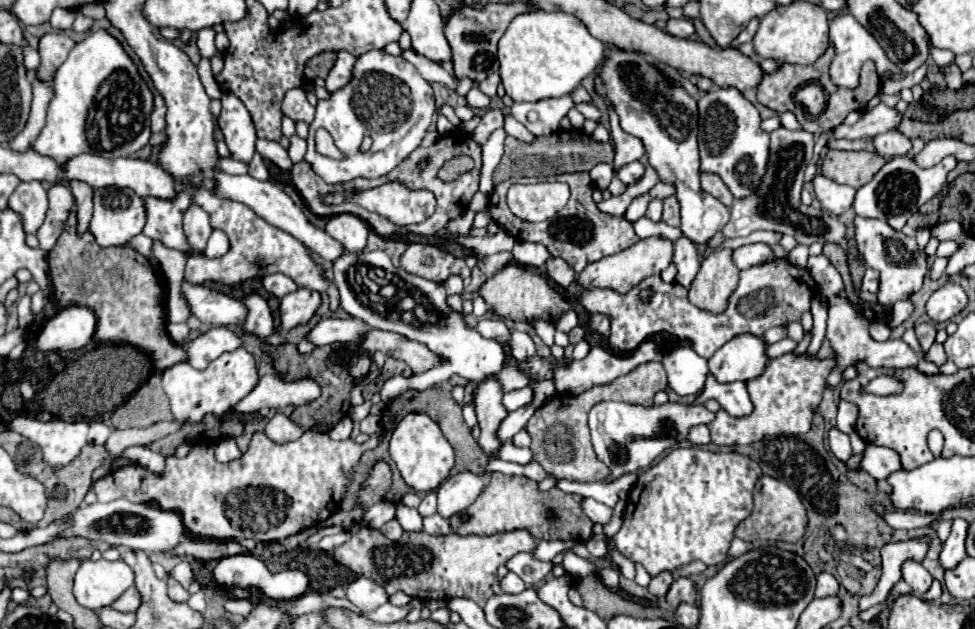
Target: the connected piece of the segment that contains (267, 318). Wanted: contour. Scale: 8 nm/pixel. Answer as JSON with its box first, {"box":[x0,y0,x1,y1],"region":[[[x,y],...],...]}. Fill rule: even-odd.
{"box":[242,294,276,338],"region":[[[250,294],[242,298],[242,302],[248,306],[248,318],[244,322],[244,328],[248,332],[254,332],[260,338],[268,338],[270,334],[276,332],[266,300],[262,300],[258,294]]]}

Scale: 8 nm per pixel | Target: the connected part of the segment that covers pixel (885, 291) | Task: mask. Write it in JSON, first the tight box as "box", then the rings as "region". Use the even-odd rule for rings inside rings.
{"box":[856,216,928,306],"region":[[[856,216],[856,242],[858,250],[866,262],[866,266],[874,268],[880,274],[880,288],[878,288],[878,302],[882,306],[892,306],[898,300],[906,300],[914,292],[918,292],[924,284],[928,274],[926,252],[918,246],[914,236],[904,236],[902,232],[890,228],[886,222],[860,218]]]}

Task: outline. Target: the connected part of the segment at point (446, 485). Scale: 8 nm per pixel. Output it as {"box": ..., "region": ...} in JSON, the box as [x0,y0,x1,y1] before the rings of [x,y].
{"box":[438,472,486,518],"region":[[[460,472],[450,474],[438,488],[438,514],[444,518],[450,518],[452,514],[468,508],[486,488],[486,482],[482,476],[474,472]]]}

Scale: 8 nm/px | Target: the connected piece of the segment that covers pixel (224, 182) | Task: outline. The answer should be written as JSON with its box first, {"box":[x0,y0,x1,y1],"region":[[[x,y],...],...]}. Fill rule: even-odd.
{"box":[216,170,346,260],"region":[[[218,170],[216,174],[216,194],[222,196],[222,198],[230,198],[230,200],[236,200],[236,202],[244,202],[246,206],[250,206],[258,216],[262,216],[266,222],[274,224],[276,228],[282,228],[286,230],[288,234],[292,234],[294,238],[298,238],[304,246],[308,246],[310,250],[314,250],[316,254],[320,254],[324,260],[336,260],[340,258],[346,250],[344,246],[340,246],[340,242],[336,242],[332,236],[326,234],[326,230],[320,230],[318,226],[314,226],[306,216],[304,212],[290,200],[290,196],[286,192],[282,192],[274,182],[266,180],[266,182],[260,182],[256,178],[252,178],[250,174],[244,174],[244,176],[232,176],[232,174],[226,174],[222,170]]]}

